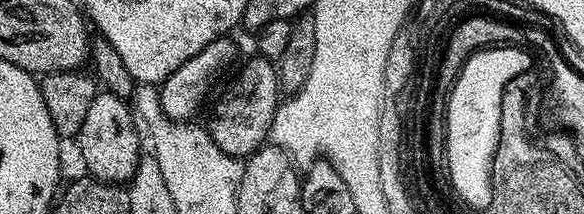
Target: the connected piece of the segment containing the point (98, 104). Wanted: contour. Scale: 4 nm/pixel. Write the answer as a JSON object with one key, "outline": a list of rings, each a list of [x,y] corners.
{"outline":[[[107,92],[97,94],[92,104],[88,104],[84,124],[80,124],[80,132],[76,135],[78,150],[82,153],[82,162],[90,169],[87,170],[89,177],[111,184],[129,183],[130,177],[138,167],[140,157],[137,129],[139,130],[139,127],[136,125],[135,115],[127,100]]]}

